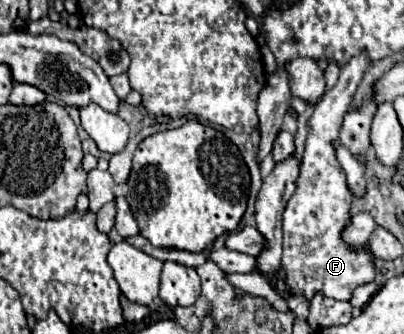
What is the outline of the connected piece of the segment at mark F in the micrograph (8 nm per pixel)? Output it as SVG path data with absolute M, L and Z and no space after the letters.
M360 54L356 58L352 58L342 70L340 70L340 80L338 84L326 92L322 96L322 100L316 104L314 114L310 118L310 134L306 140L306 150L304 150L304 160L300 166L300 178L298 178L298 188L294 192L294 196L290 198L286 210L284 210L284 252L282 252L282 266L286 270L286 282L290 286L292 294L304 294L308 300L312 300L312 296L316 292L322 292L324 296L330 296L334 300L350 300L352 292L356 286L360 284L368 284L374 280L376 276L376 268L372 262L372 254L368 250L368 246L360 248L360 250L352 250L350 246L346 246L342 242L342 230L350 220L350 190L348 190L348 182L346 182L346 174L340 168L336 156L334 156L334 146L332 140L338 138L338 130L342 124L344 114L350 110L350 102L352 96L362 80L362 74L368 70L370 60L366 58L366 54Z

